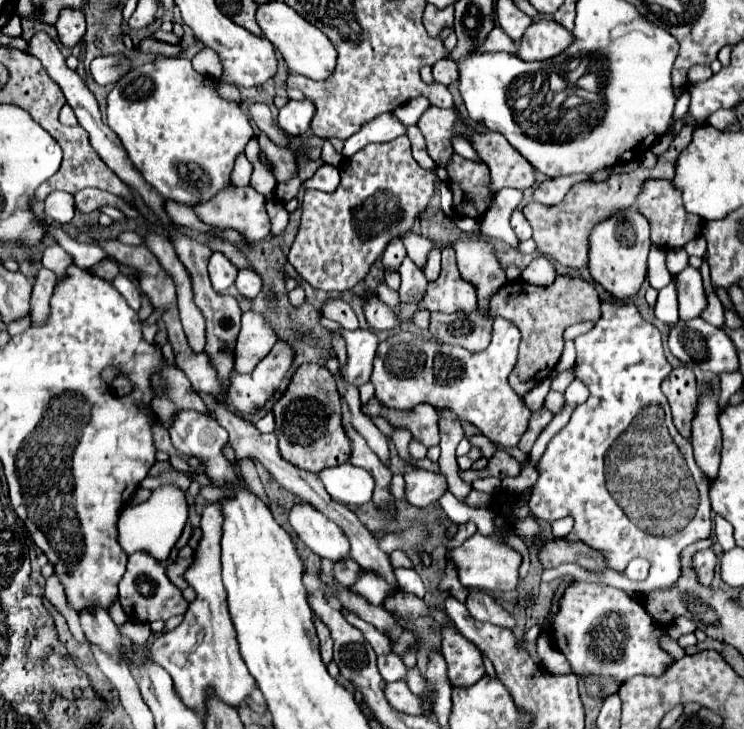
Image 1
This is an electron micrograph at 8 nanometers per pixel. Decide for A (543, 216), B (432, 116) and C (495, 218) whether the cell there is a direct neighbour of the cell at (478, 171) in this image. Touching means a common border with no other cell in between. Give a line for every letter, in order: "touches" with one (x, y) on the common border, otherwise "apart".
A: apart
B: touches (450, 160)
C: touches (489, 207)

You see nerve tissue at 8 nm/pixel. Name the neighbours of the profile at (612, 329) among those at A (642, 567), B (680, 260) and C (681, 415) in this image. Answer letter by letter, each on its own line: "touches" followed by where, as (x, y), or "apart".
A: touches (638, 557)
B: apart
C: touches (669, 407)

